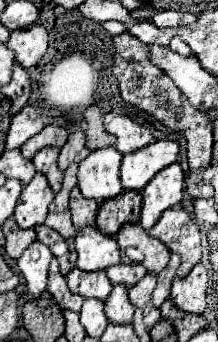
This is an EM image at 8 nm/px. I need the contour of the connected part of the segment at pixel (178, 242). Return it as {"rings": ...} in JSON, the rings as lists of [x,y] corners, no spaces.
{"rings":[[[172,207],[166,211],[160,223],[148,233],[160,239],[172,253],[180,255],[182,263],[178,267],[178,277],[186,277],[202,257],[200,229],[182,207]]]}

